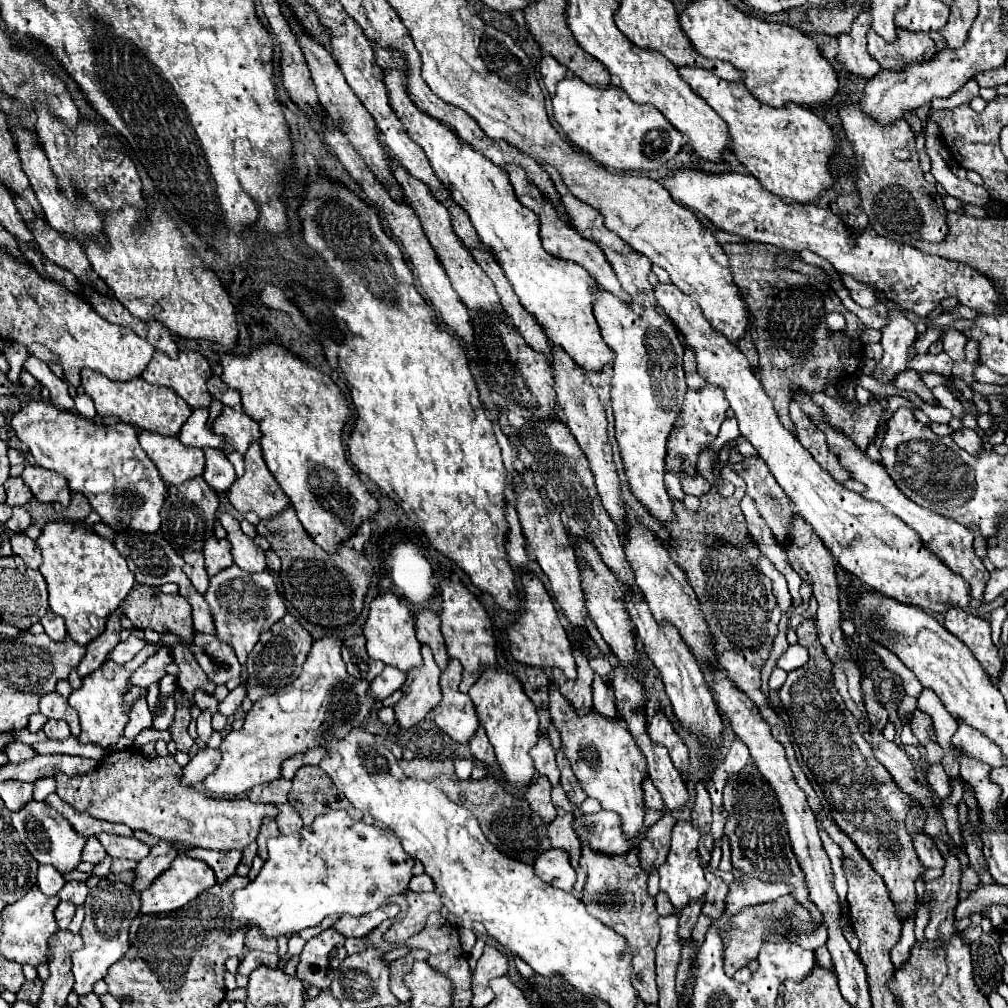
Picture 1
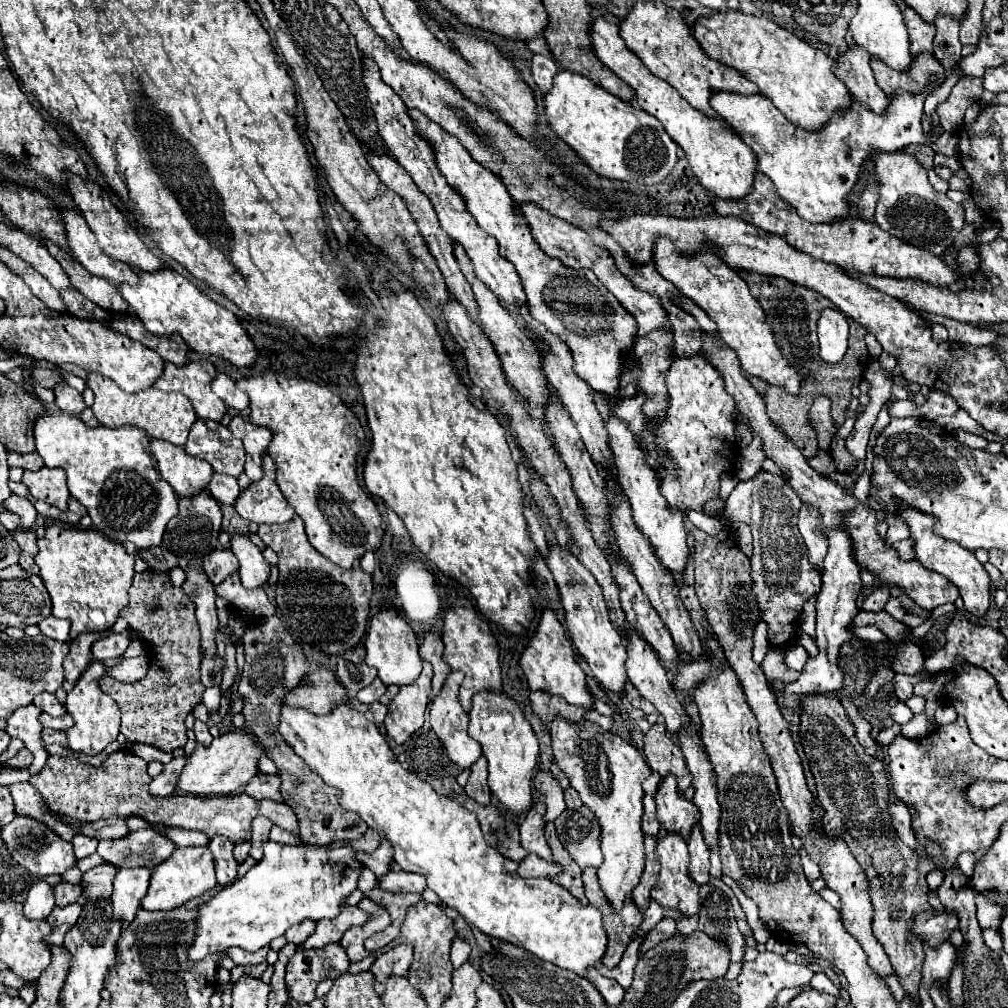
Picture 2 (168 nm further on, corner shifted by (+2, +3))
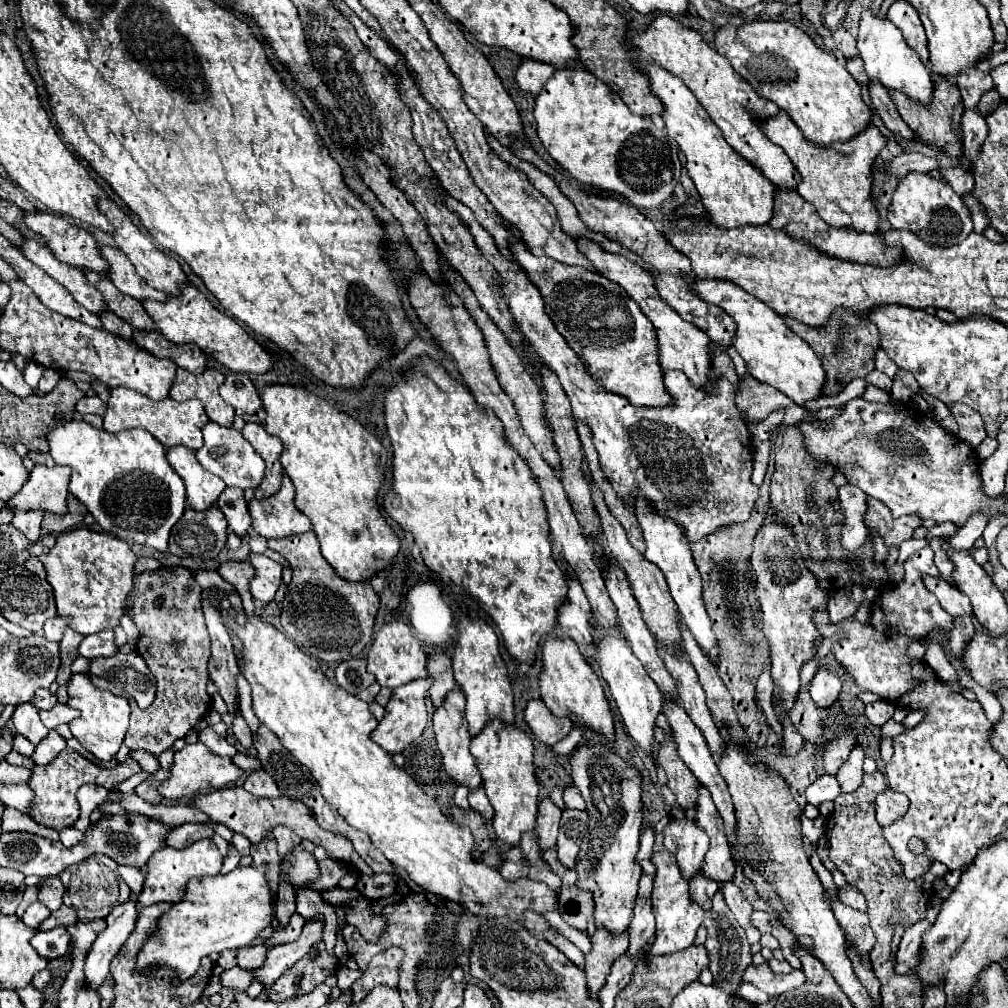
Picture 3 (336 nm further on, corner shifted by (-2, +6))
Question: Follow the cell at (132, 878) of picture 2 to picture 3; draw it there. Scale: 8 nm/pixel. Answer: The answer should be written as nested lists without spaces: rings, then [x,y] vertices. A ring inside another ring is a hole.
[[[133,903],[117,905],[105,917],[107,929],[99,933],[85,963],[85,977],[91,987],[97,989],[103,983],[103,979],[109,975],[109,963],[119,953],[127,937],[131,935],[137,919],[139,919],[139,911],[137,905]]]

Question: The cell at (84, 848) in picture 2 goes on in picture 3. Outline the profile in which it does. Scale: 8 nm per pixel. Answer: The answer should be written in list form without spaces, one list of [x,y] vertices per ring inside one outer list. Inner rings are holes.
[[[67,827],[67,829],[61,831],[61,843],[65,847],[77,845],[77,843],[81,843],[81,839],[83,839],[83,833],[79,829],[75,829],[75,827]]]

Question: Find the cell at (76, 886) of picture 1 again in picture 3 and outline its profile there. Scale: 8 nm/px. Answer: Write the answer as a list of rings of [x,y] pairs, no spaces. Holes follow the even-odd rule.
[[[53,877],[53,879],[49,879],[49,881],[43,883],[37,899],[43,905],[47,905],[51,911],[55,911],[55,909],[59,909],[63,905],[63,891],[65,891],[65,887],[63,887],[61,879]]]

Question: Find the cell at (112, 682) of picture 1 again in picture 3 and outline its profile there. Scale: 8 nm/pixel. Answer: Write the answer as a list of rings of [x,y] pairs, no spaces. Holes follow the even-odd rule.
[[[85,673],[73,675],[69,685],[67,685],[67,691],[69,691],[67,705],[81,711],[81,717],[77,717],[77,721],[69,723],[73,737],[87,751],[91,751],[99,761],[111,761],[115,757],[115,753],[119,751],[123,737],[125,737],[125,731],[127,731],[127,725],[129,725],[129,703],[127,703],[127,699],[113,695],[111,691],[97,689],[91,683],[89,675],[85,675]]]

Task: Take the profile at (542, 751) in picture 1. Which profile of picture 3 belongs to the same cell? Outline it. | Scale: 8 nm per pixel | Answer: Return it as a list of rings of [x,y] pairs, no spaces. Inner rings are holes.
[[[549,797],[541,799],[539,811],[537,811],[537,823],[535,823],[535,831],[539,835],[541,849],[553,847],[553,843],[557,841],[559,819],[561,819],[561,809]]]

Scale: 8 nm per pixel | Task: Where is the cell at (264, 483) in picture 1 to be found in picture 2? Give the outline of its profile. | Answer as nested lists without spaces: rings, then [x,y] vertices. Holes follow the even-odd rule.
[[[271,456],[263,458],[263,478],[243,490],[235,502],[235,510],[247,522],[255,524],[285,524],[297,514],[283,498],[275,482],[275,462]]]

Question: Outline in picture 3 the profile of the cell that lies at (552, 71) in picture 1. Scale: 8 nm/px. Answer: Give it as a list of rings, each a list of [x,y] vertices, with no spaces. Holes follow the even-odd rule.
[[[525,59],[523,65],[515,73],[515,81],[523,91],[537,95],[547,83],[551,73],[555,73],[555,67],[551,63],[539,63],[535,59]]]

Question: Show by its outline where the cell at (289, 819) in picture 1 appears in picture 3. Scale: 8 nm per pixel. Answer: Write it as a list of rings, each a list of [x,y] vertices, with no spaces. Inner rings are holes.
[[[283,825],[275,827],[275,829],[273,829],[273,835],[275,835],[275,841],[277,841],[277,845],[279,845],[279,855],[281,855],[281,857],[283,857],[293,845],[301,843],[299,835],[295,835],[295,831],[291,831],[289,827],[283,827]]]

